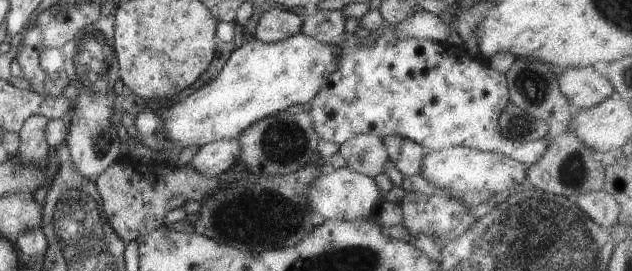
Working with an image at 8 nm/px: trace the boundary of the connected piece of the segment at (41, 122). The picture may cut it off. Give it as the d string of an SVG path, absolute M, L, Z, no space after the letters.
M31 115L25 120L18 132L20 145L17 154L21 162L39 168L47 165L48 151L51 150L51 146L46 141L45 131L49 121L42 115Z

